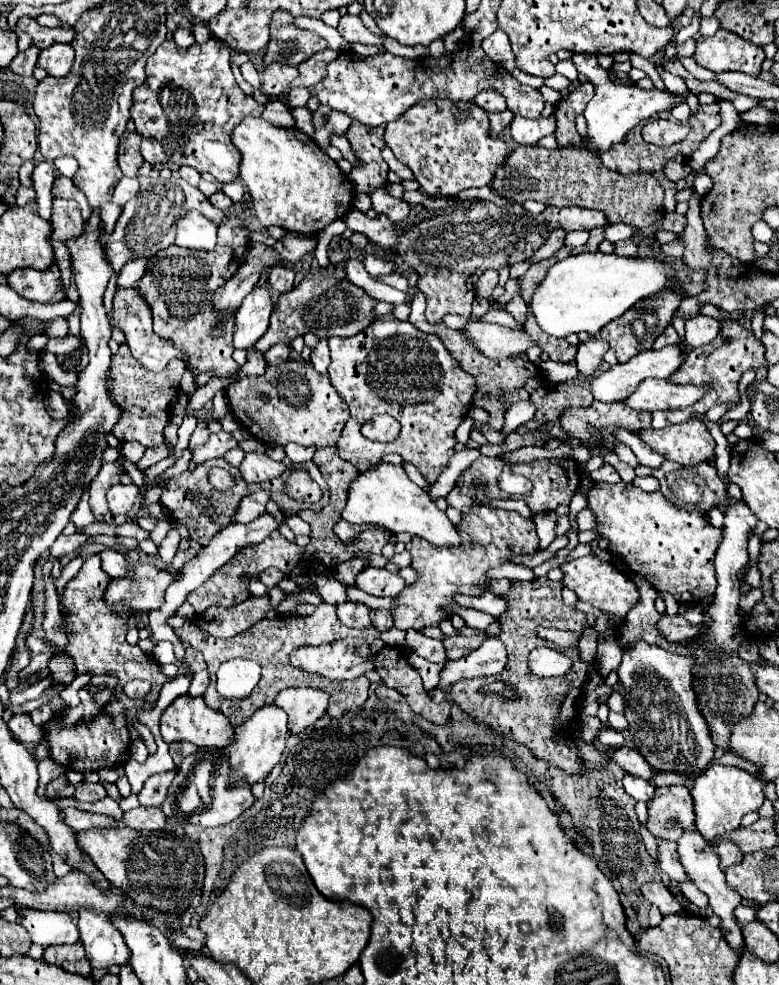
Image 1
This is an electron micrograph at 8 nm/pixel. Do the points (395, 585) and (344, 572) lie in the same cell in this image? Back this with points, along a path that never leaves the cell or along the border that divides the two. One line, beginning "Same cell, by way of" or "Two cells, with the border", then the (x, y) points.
Two cells, with the border (353, 585), (355, 583), (355, 578), (358, 576), (358, 573), (360, 573), (360, 571), (362, 571), (362, 569), (365, 569), (367, 566)

